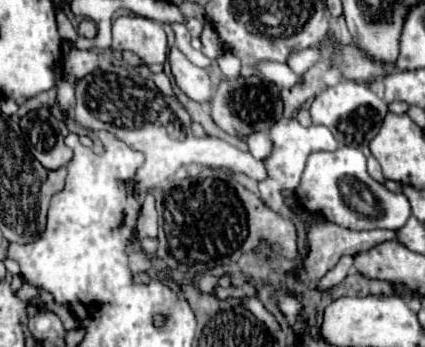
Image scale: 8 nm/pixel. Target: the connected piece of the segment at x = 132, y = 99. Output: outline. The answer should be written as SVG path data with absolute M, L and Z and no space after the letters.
M119 63L93 71L75 85L75 97L75 121L79 125L93 131L107 129L129 147L145 153L145 165L135 175L135 187L139 191L155 187L157 183L169 179L179 167L189 163L241 171L255 181L263 181L267 177L263 161L251 157L249 151L241 151L235 145L211 135L195 137L191 129L191 117L185 107L175 97L163 95L151 79L143 79L129 65Z

